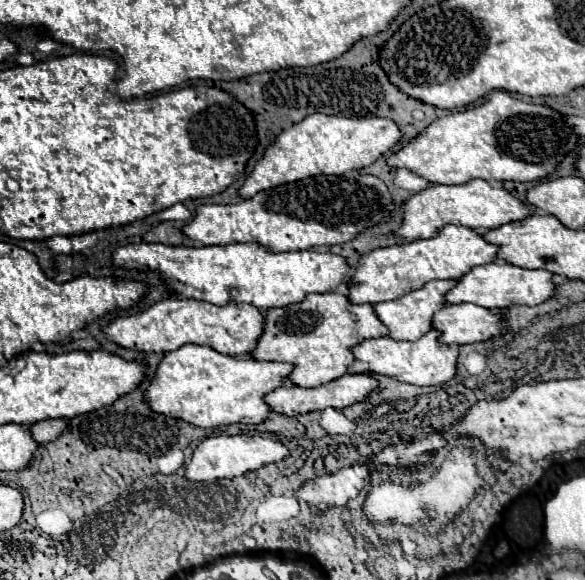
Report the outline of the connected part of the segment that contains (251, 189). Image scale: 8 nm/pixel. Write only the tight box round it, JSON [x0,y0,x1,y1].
[239,114,401,198]

